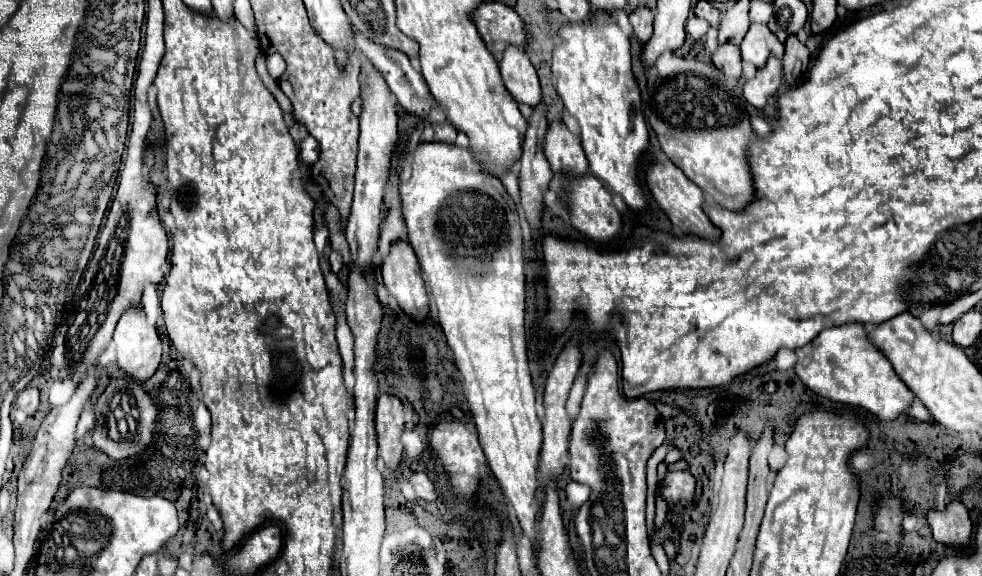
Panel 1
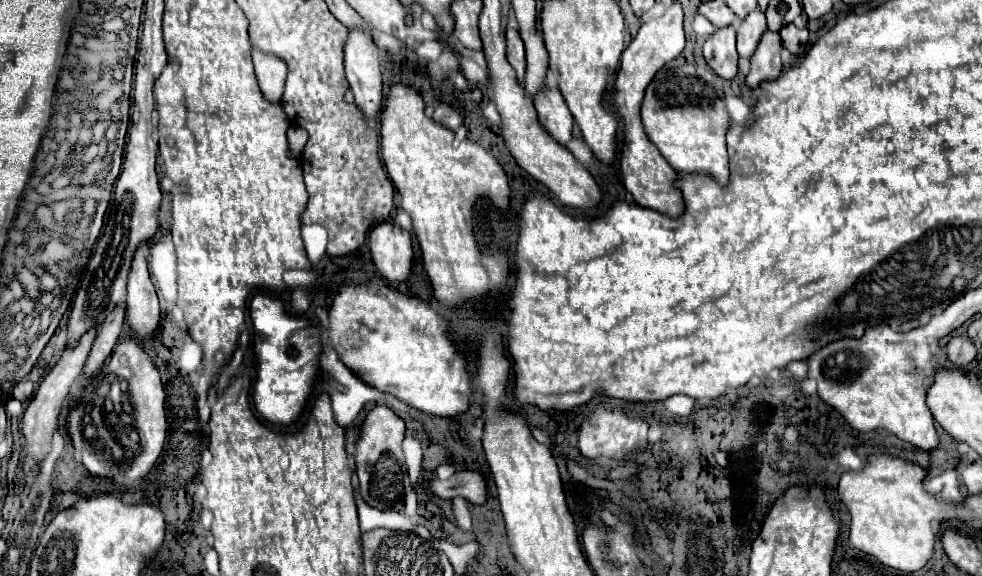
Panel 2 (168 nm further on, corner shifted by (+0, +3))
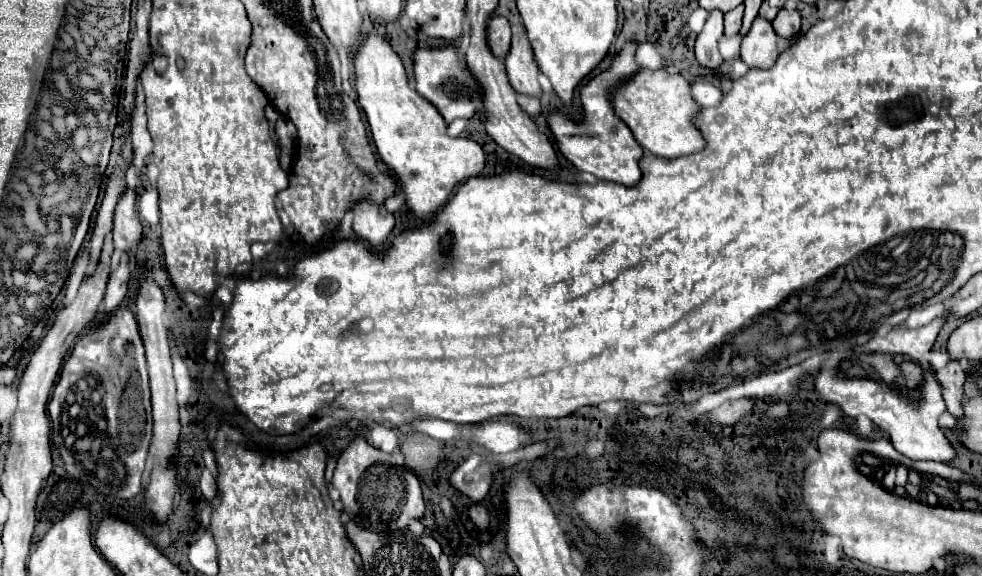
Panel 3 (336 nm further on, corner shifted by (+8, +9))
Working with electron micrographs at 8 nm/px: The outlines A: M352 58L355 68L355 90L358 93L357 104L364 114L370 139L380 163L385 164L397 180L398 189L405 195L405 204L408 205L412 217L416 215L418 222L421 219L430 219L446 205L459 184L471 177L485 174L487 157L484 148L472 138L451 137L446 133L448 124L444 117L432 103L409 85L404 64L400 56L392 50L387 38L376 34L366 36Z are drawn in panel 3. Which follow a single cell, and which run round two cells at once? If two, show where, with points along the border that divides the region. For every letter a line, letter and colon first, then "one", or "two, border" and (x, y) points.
A: one

